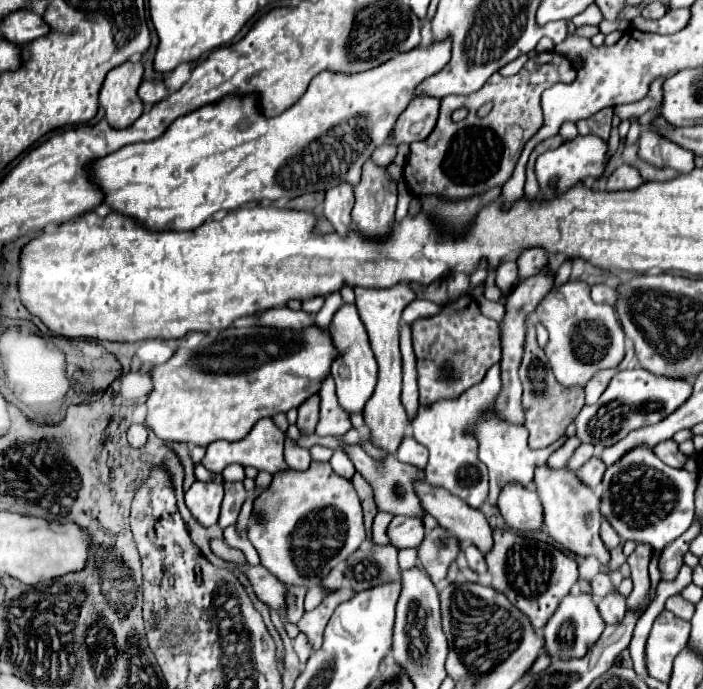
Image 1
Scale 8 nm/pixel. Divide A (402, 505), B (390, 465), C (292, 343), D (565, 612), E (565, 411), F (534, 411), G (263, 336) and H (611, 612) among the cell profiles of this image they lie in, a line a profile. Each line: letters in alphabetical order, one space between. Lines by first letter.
A B
C G
D
E F
H

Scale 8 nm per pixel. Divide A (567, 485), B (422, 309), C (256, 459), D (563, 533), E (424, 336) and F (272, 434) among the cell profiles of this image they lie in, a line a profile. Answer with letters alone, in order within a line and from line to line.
A D
B
C F
E

